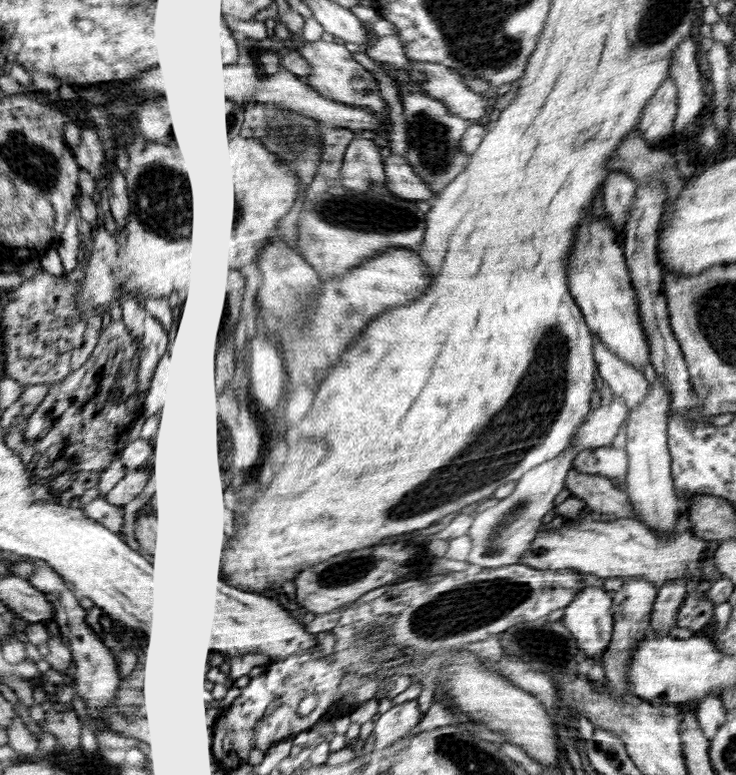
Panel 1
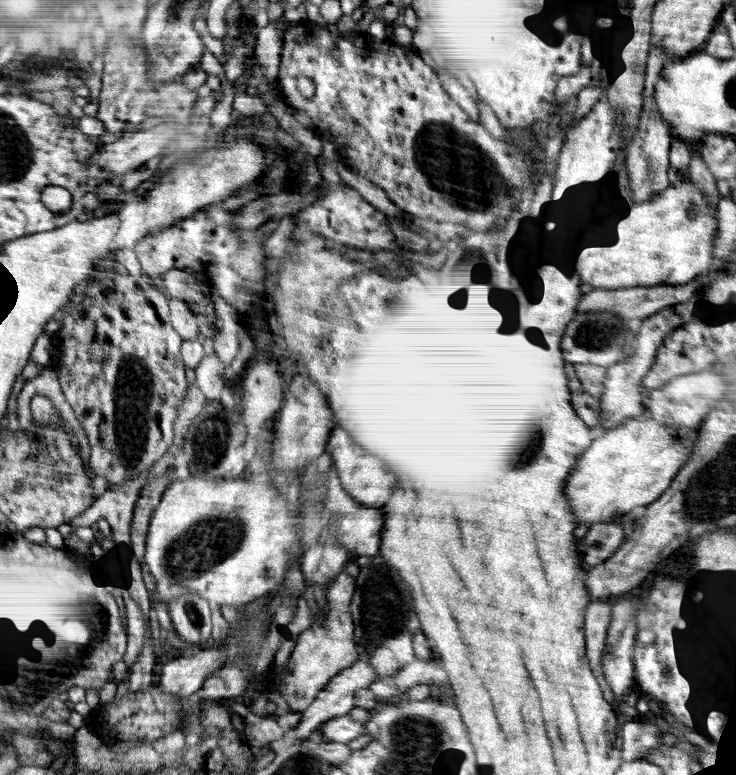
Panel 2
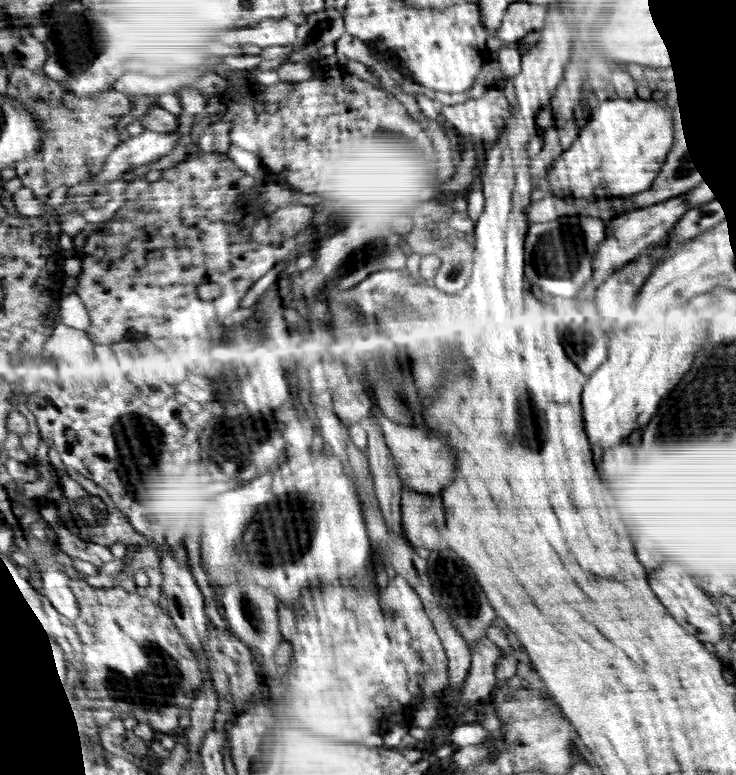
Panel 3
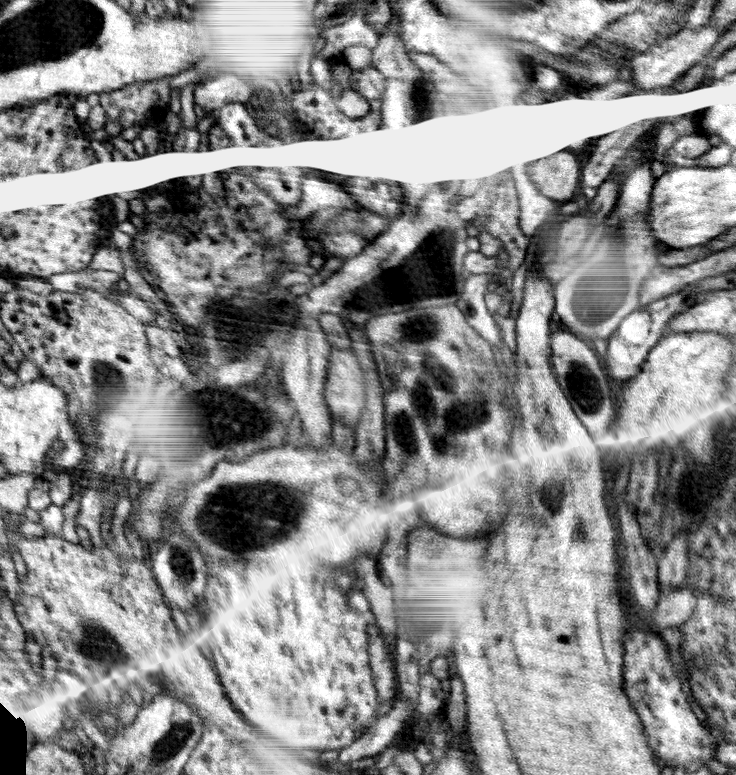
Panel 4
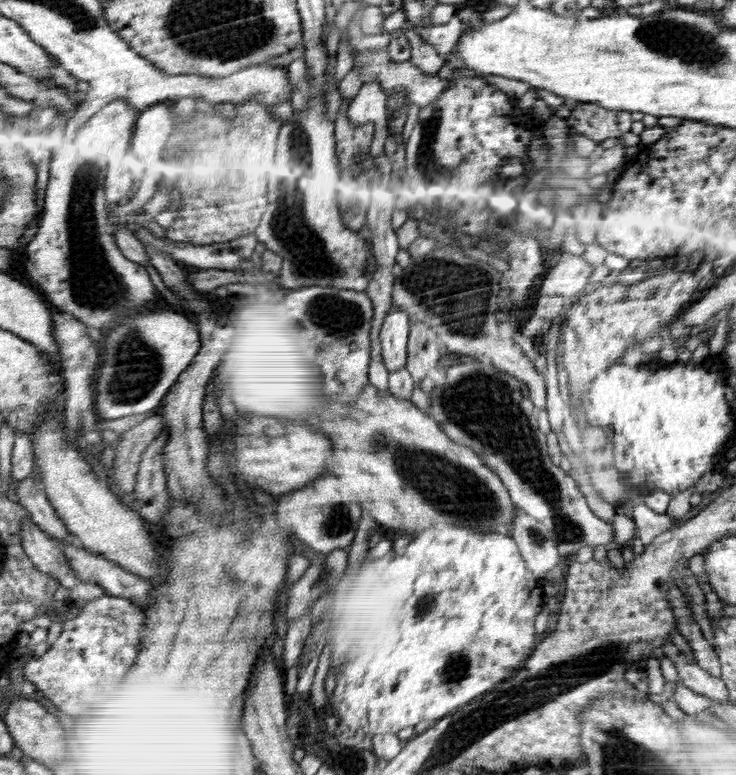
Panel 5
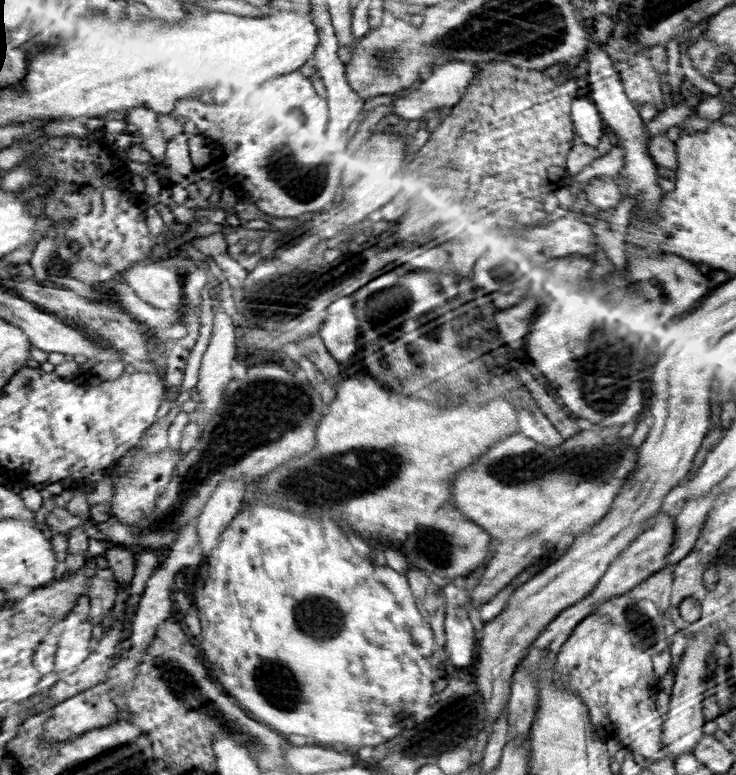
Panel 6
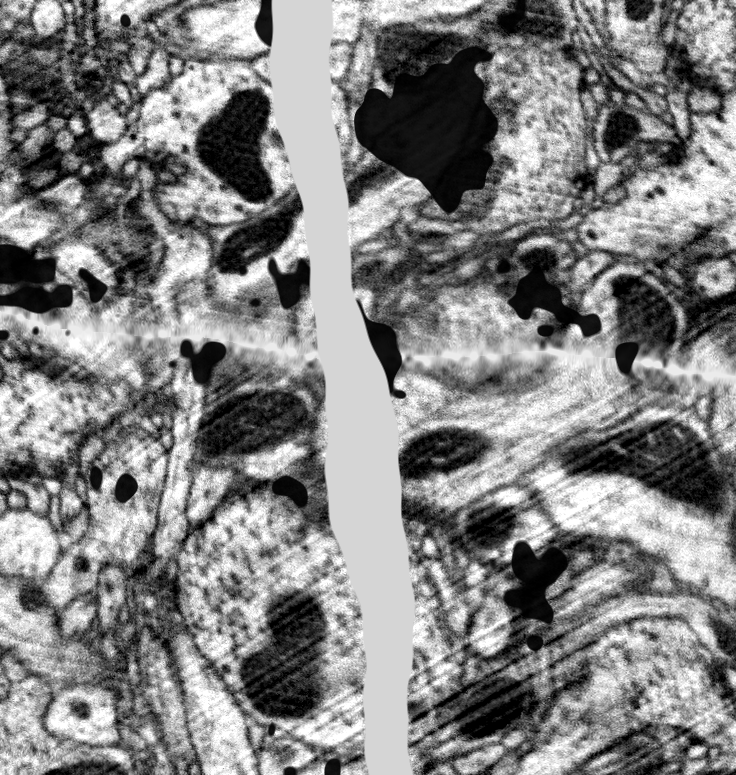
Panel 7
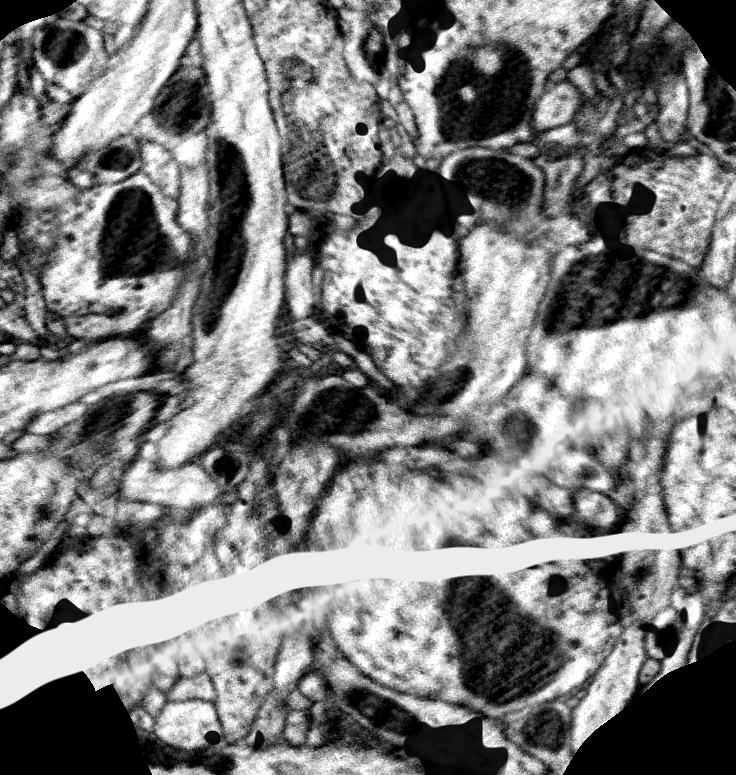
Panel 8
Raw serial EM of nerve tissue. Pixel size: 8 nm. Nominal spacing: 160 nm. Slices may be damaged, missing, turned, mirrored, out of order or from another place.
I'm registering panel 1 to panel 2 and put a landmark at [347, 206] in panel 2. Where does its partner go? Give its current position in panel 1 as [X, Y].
[339, 583]

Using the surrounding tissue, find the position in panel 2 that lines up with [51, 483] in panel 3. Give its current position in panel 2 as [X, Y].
[48, 415]

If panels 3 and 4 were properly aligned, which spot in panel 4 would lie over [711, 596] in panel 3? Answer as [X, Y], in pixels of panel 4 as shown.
[686, 703]

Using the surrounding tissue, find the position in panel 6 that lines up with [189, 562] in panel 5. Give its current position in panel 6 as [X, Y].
[545, 582]

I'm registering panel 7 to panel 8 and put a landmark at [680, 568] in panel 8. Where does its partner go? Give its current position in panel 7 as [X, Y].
[546, 712]

